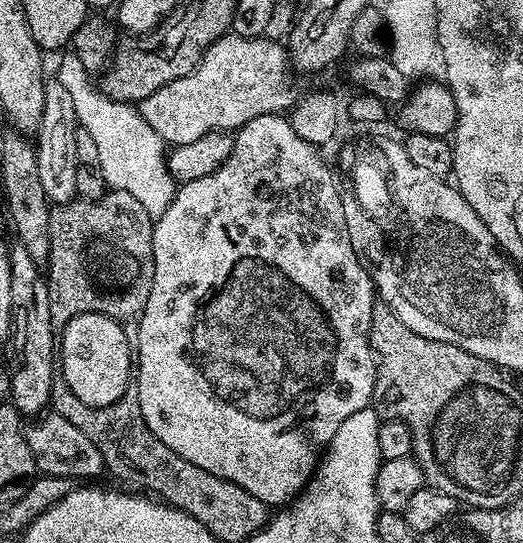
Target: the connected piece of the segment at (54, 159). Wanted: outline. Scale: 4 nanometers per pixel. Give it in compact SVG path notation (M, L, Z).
M55 79L48 80L44 89L43 117L35 134L39 179L50 204L65 204L76 198L77 141L79 126L67 87Z

